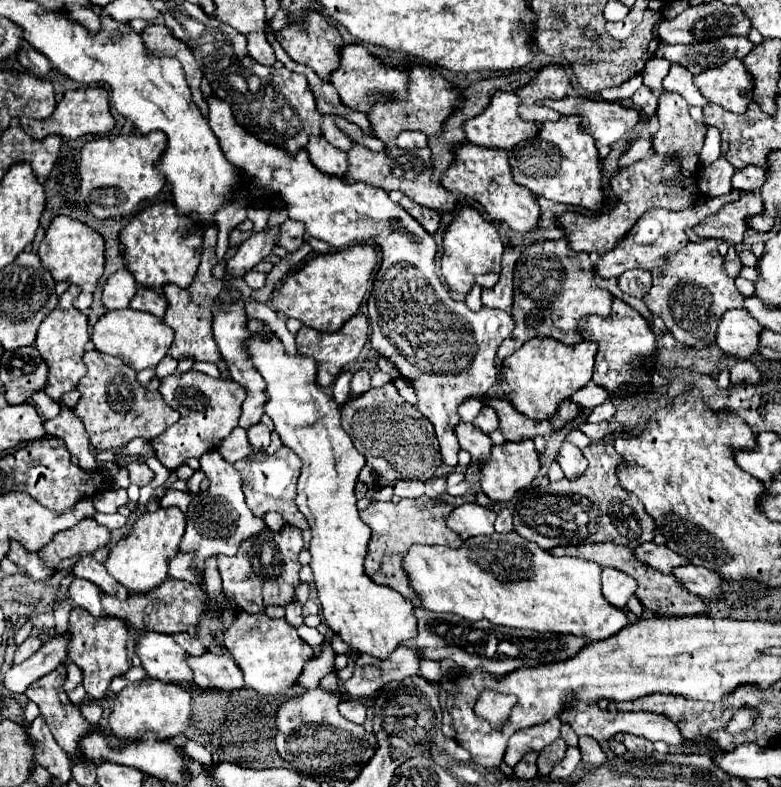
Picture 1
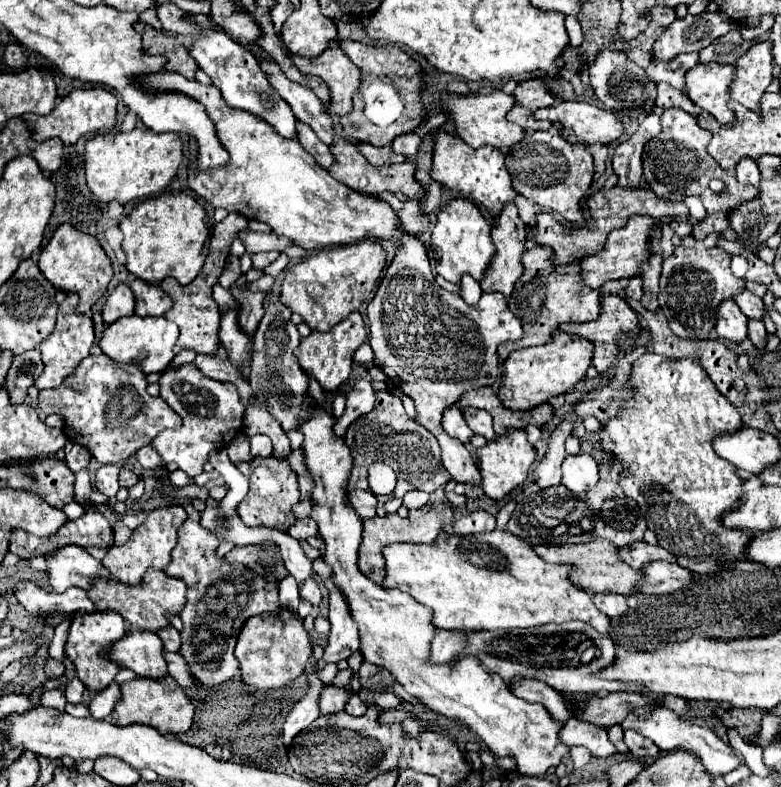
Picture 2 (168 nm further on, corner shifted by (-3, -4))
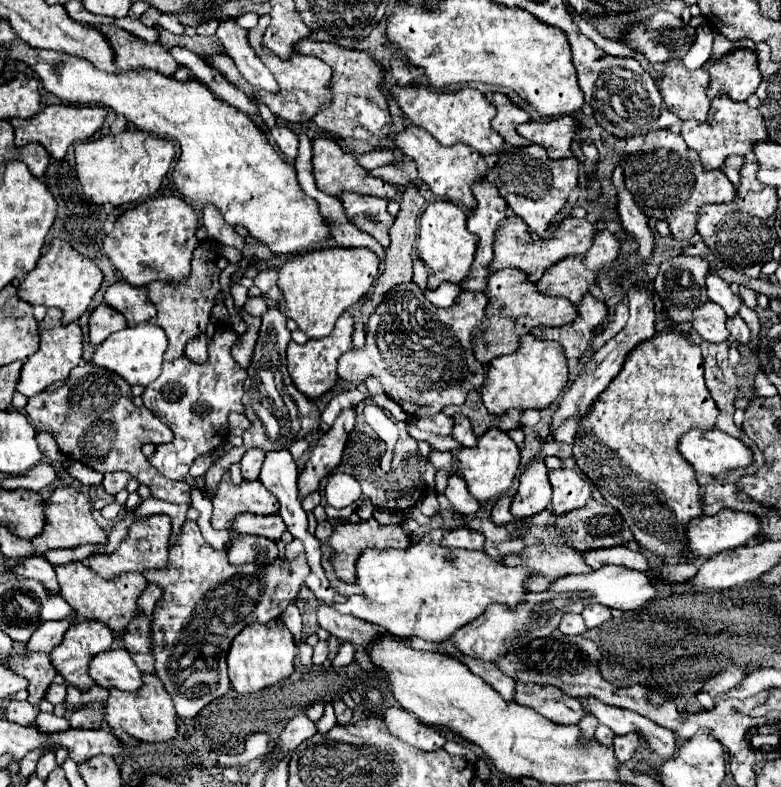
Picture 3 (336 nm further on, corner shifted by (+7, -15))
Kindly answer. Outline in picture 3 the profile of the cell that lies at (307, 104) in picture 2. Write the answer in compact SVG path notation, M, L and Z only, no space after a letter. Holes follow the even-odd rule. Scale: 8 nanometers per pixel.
M235 20L221 22L217 28L217 38L221 40L225 52L233 58L235 66L243 74L243 78L253 84L255 88L267 90L267 92L277 92L277 82L273 74L265 68L261 58L255 54L255 50L249 46L247 40L247 30L235 24Z

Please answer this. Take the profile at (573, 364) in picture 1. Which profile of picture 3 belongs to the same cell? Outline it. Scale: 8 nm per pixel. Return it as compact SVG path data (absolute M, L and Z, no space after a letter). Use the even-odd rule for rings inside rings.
M525 334L521 338L521 348L509 356L495 358L489 364L489 374L485 378L485 384L481 386L479 394L485 404L485 408L495 414L503 416L511 408L517 410L529 410L547 408L567 386L569 372L567 372L567 358L557 342L539 340L533 334Z

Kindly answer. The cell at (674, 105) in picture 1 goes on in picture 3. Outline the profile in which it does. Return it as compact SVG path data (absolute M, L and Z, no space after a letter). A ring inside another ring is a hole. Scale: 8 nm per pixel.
M655 130L645 136L639 152L625 158L625 184L635 196L643 214L653 220L665 220L677 242L689 242L697 234L699 208L705 204L727 204L737 200L737 190L725 172L705 172L699 154L685 146L681 134L671 130Z

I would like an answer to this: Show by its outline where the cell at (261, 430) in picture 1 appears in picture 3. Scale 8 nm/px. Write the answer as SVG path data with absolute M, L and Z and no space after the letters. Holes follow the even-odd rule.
M253 448L253 450L245 452L245 456L241 460L241 474L245 480L257 480L259 478L263 456L265 456L265 452L261 448Z

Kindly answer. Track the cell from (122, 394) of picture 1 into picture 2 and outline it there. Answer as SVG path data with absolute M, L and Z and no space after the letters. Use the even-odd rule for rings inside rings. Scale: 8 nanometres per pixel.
M103 353L83 359L61 387L39 391L39 409L45 415L61 415L67 437L85 445L103 465L123 463L149 445L163 429L181 427L181 417L161 397L147 393L145 373L137 365L115 363Z

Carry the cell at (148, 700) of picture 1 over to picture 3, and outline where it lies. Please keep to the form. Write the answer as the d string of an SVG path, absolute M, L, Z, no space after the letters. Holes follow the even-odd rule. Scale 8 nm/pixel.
M145 676L145 684L135 692L109 690L109 700L105 704L105 722L111 730L123 730L141 742L167 742L177 736L177 714L171 696L163 688L157 676Z

